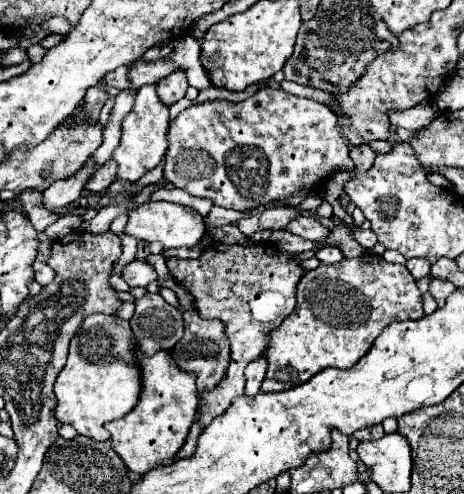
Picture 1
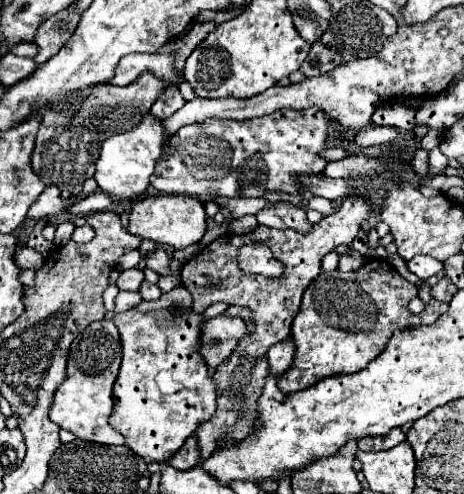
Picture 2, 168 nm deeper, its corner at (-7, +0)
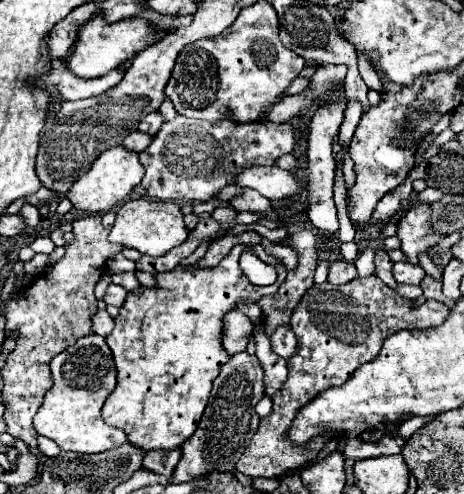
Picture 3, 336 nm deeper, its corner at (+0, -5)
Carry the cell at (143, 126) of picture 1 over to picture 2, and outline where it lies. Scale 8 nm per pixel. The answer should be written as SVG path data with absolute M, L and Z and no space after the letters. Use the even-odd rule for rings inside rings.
M145 115L139 123L139 127L133 127L127 133L111 135L103 145L101 145L101 157L97 161L97 171L95 179L99 187L109 193L111 197L135 197L141 195L149 187L149 177L161 157L161 147L165 141L165 129L163 121L155 119L155 115Z

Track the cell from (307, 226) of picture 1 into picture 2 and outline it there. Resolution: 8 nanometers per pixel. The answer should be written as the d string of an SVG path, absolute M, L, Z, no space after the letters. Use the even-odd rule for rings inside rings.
M273 203L257 213L257 221L265 227L275 229L295 229L299 233L311 233L311 223L303 209L289 203Z

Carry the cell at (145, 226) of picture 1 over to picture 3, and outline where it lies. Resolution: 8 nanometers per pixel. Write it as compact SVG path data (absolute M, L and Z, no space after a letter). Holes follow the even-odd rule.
M130 198L116 212L116 222L110 230L108 240L118 242L126 248L134 248L140 254L148 256L164 256L174 246L180 246L188 238L188 228L184 224L184 216L174 202L158 202L150 198Z

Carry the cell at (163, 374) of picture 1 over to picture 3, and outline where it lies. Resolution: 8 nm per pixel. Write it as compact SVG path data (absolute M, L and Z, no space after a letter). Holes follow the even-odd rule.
M262 244L252 246L252 252L266 264L274 266L278 270L278 280L272 286L254 286L248 282L248 278L242 274L238 266L238 258L244 252L244 246L234 246L228 256L220 260L220 264L212 268L196 268L196 266L176 266L170 272L156 274L156 284L152 288L140 286L134 292L128 292L128 300L120 308L120 314L114 318L114 330L106 338L106 344L110 346L114 354L114 362L118 368L118 384L114 392L108 396L102 418L104 422L120 428L126 432L128 442L136 444L144 452L150 450L172 450L178 448L184 440L188 440L194 430L198 428L198 422L202 418L202 412L206 408L212 382L220 372L222 360L228 360L228 352L222 348L222 320L232 312L240 302L254 304L262 296L276 294L280 284L286 278L284 264L270 256Z

